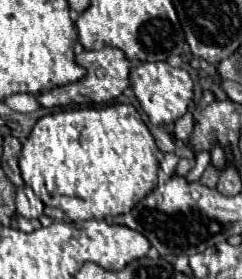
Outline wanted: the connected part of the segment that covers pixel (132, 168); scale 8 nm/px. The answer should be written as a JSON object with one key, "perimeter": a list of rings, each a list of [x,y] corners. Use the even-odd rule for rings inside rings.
{"perimeter":[[[115,103],[97,109],[77,107],[49,113],[35,123],[19,155],[19,168],[24,183],[37,193],[37,197],[49,207],[63,209],[71,221],[85,221],[87,217],[103,219],[109,215],[115,217],[129,213],[143,197],[147,197],[155,189],[159,171],[156,151],[155,139],[133,105]]]}

